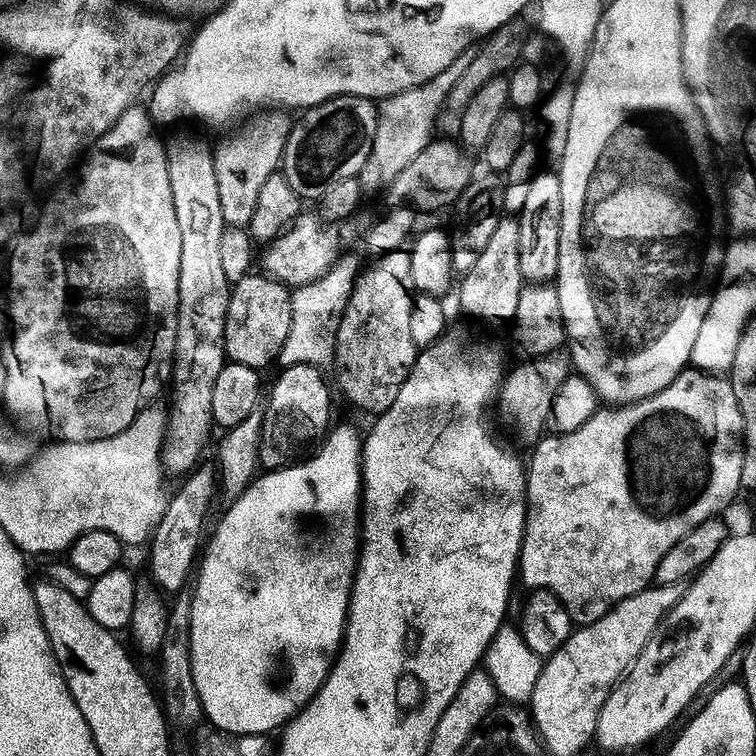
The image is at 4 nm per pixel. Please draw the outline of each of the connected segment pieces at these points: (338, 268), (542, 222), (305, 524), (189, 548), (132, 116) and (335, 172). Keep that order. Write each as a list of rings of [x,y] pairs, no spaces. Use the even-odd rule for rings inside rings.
[[[341,255],[334,267],[322,278],[304,284],[292,292],[292,325],[290,334],[282,346],[278,360],[285,364],[331,365],[336,354],[336,331],[340,325],[340,316],[356,284],[356,277],[362,263],[356,256]]]
[[[537,171],[530,182],[522,210],[518,214],[519,265],[523,279],[529,284],[555,281],[558,270],[558,246],[562,238],[562,182],[559,171]]]
[[[338,424],[324,437],[324,442],[318,451],[301,464],[289,468],[273,468],[257,475],[244,493],[227,505],[229,508],[225,510],[224,517],[216,524],[216,533],[213,536],[211,533],[203,545],[202,555],[198,560],[198,571],[194,576],[194,591],[190,606],[190,658],[194,670],[194,686],[204,707],[207,723],[213,729],[225,734],[236,736],[272,734],[272,731],[275,733],[283,729],[293,716],[300,713],[312,701],[314,694],[318,694],[322,682],[326,682],[328,672],[332,669],[332,661],[336,659],[336,654],[342,647],[344,625],[348,618],[348,603],[352,597],[352,579],[356,576],[356,562],[360,555],[362,432],[352,424]],[[220,643],[224,643],[221,652],[216,649]]]
[[[215,467],[202,468],[187,473],[184,485],[168,497],[168,505],[153,530],[147,545],[148,568],[152,571],[151,583],[161,593],[175,594],[189,583],[198,560],[198,553],[205,539],[204,523],[208,520],[208,511],[212,508],[212,499],[218,496],[218,472]],[[201,539],[201,540],[200,540]],[[152,544],[152,545],[151,545]],[[189,575],[189,576],[188,576]]]
[[[133,106],[127,108],[120,117],[112,123],[105,132],[99,133],[95,137],[96,149],[85,155],[79,161],[80,169],[76,172],[76,177],[65,186],[61,192],[56,192],[48,200],[48,205],[40,212],[40,217],[36,220],[36,225],[27,232],[21,231],[19,235],[11,241],[8,252],[8,316],[12,319],[12,345],[8,348],[8,357],[2,360],[2,366],[6,370],[6,386],[2,389],[4,396],[4,408],[21,424],[19,427],[24,428],[53,428],[57,432],[61,441],[69,440],[70,442],[94,442],[102,438],[110,438],[114,434],[122,434],[122,430],[126,430],[126,426],[130,426],[130,422],[134,422],[134,418],[138,418],[138,414],[143,408],[149,407],[153,403],[152,400],[164,388],[164,383],[169,383],[172,374],[172,365],[176,359],[176,331],[178,330],[178,274],[182,266],[182,233],[178,230],[178,218],[174,214],[174,190],[170,190],[170,170],[168,169],[168,148],[166,144],[160,141],[157,125],[154,123],[149,109],[147,107]]]
[[[332,96],[326,102],[316,104],[307,109],[299,121],[293,123],[292,133],[284,147],[282,174],[290,186],[298,193],[301,201],[319,201],[320,197],[330,190],[330,186],[342,182],[346,178],[360,175],[362,166],[366,166],[366,158],[370,158],[370,146],[374,146],[374,130],[378,130],[378,108],[364,96]]]

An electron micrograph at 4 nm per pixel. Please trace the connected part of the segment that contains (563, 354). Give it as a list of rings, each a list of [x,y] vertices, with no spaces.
[[[557,350],[545,356],[525,359],[523,362],[525,364],[518,365],[513,372],[511,369],[501,383],[498,409],[500,408],[501,418],[520,435],[521,442],[532,446],[545,435],[549,427],[554,396],[570,374],[570,356],[567,351]]]

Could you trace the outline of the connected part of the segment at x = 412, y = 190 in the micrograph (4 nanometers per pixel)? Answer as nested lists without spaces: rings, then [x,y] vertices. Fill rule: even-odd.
[[[433,139],[421,150],[418,158],[414,158],[397,174],[394,182],[386,189],[389,205],[409,204],[421,213],[436,212],[439,208],[451,209],[455,205],[460,195],[472,183],[474,173],[472,164],[468,161],[469,153],[462,150],[455,139],[452,140]]]

